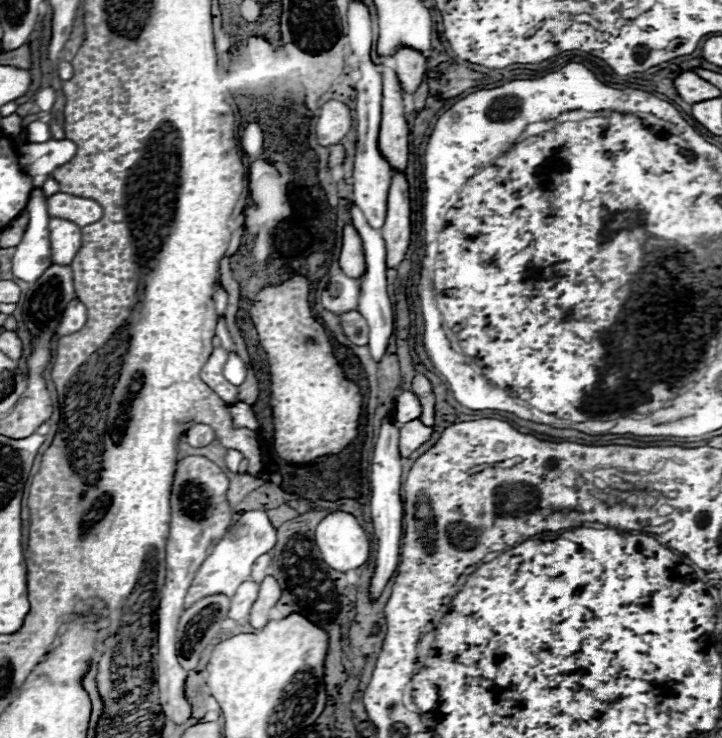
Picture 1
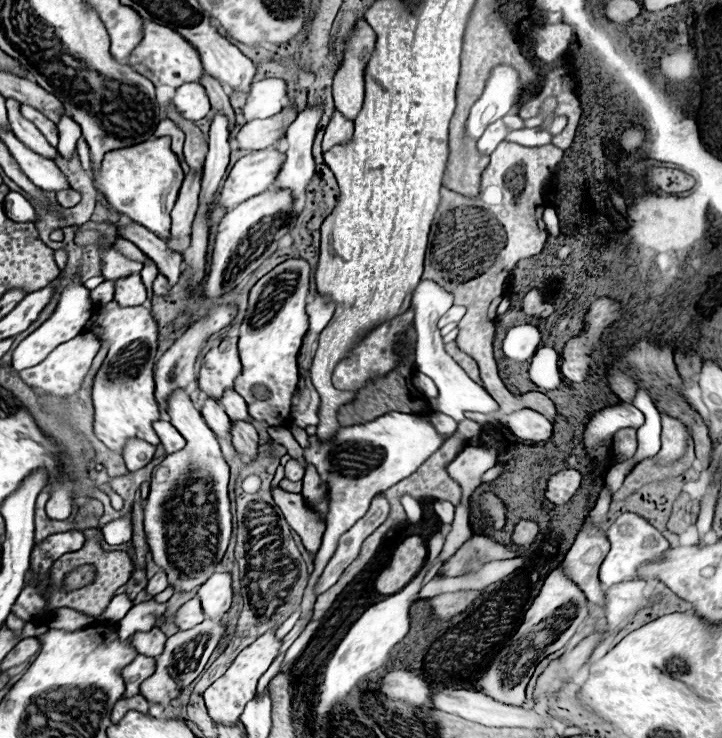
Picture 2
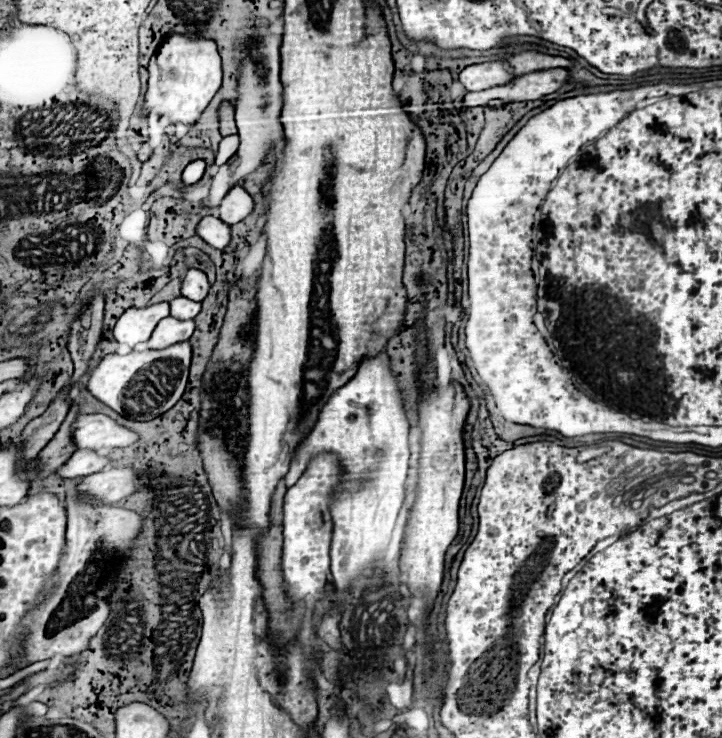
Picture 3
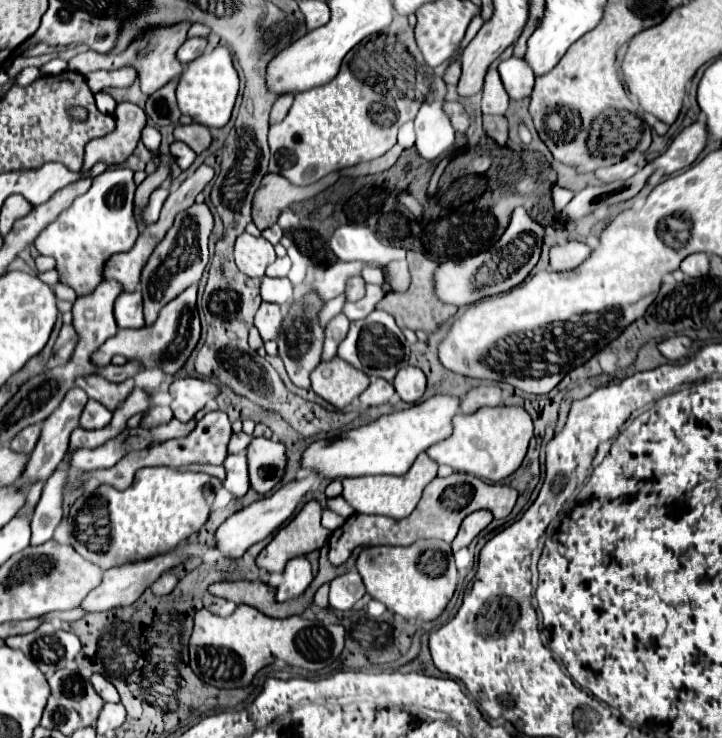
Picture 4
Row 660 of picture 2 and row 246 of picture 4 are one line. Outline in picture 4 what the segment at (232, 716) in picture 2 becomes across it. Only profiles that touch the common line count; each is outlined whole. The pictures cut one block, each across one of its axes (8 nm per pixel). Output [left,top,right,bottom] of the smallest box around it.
[234,234,276,276]

